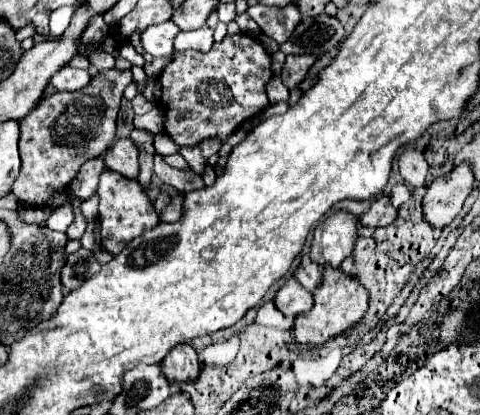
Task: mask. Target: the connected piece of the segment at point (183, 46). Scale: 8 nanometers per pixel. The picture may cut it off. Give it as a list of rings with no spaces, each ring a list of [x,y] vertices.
[[[207,26],[191,32],[179,32],[175,38],[175,50],[199,50],[207,52],[213,46],[213,30]]]

